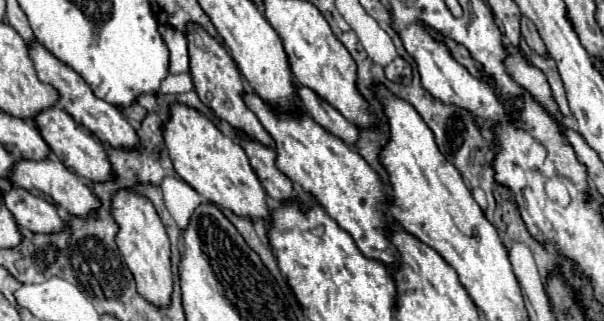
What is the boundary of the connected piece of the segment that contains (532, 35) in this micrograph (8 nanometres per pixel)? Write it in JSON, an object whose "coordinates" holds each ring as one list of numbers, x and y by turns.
{"coordinates":[[522,18,522,38,528,42,528,46,532,48,532,52,536,52,538,56,548,56,546,54,548,50,544,46,544,42,542,42,536,26,528,18]]}

